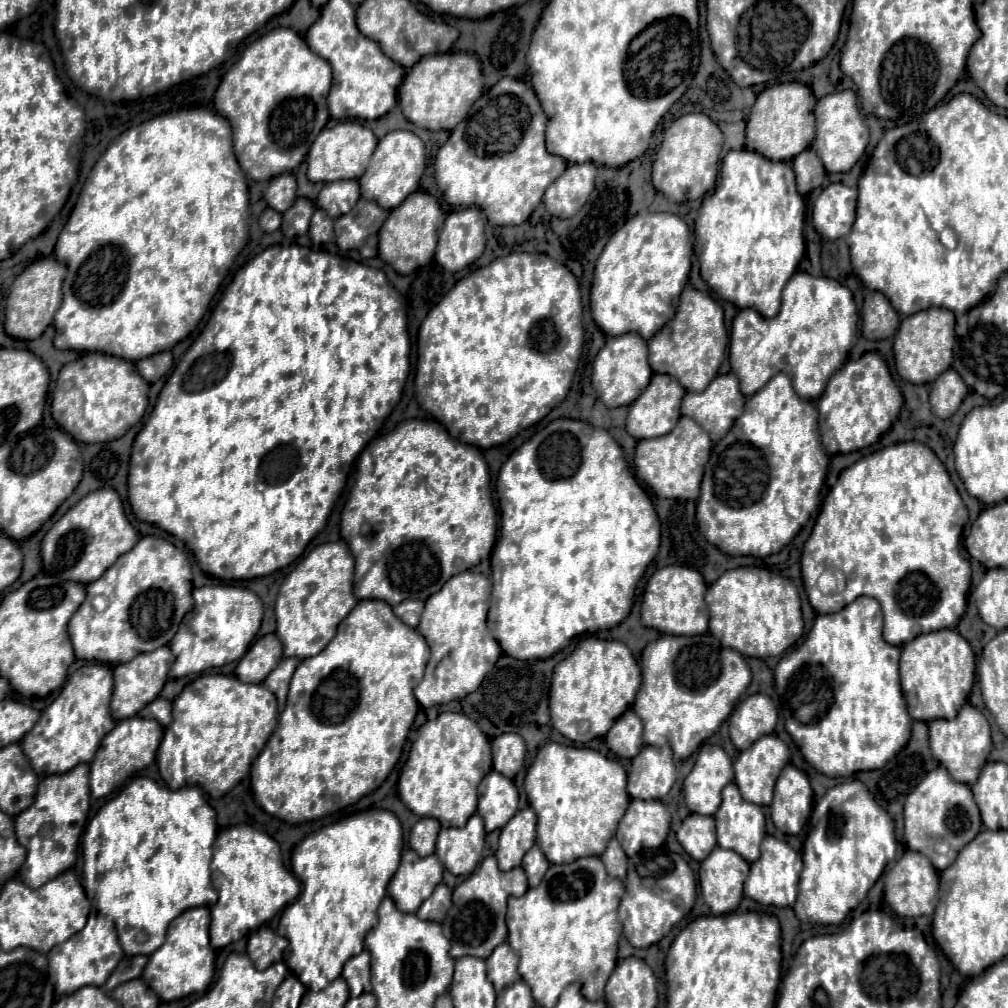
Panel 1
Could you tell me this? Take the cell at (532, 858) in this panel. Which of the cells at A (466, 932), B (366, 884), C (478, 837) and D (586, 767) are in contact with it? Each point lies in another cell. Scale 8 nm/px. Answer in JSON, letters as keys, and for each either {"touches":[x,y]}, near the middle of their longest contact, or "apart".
{"A":{"touches":[525,875]},"B":"apart","C":"apart","D":{"touches":[543,853]}}

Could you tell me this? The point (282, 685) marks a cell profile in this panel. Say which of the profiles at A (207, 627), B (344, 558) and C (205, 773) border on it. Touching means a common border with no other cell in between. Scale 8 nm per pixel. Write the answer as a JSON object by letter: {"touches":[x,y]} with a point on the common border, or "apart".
{"A":"apart","B":{"touches":[292,656]},"C":{"touches":[274,694]}}

